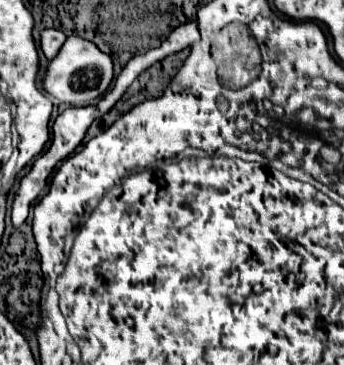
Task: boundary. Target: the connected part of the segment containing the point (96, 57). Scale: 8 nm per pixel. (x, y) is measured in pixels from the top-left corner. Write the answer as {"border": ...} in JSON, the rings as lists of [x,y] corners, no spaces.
{"border":[[[71,35],[63,43],[57,57],[49,61],[47,73],[43,77],[43,91],[53,95],[55,99],[67,103],[67,105],[79,107],[79,105],[89,105],[89,101],[99,99],[107,91],[111,79],[113,79],[111,57],[101,53],[91,41]]]}

